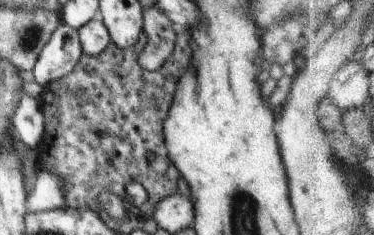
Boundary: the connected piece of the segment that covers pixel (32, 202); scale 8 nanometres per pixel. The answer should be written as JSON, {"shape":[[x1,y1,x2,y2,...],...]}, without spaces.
{"shape":[[40,171,26,197,27,210,44,211,66,206,62,178,51,171]]}

